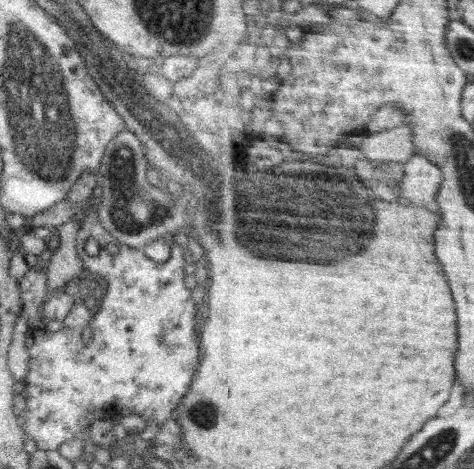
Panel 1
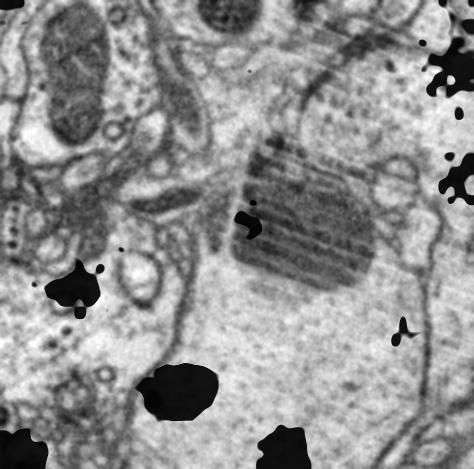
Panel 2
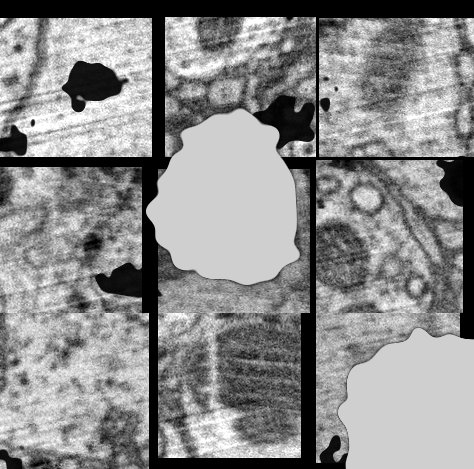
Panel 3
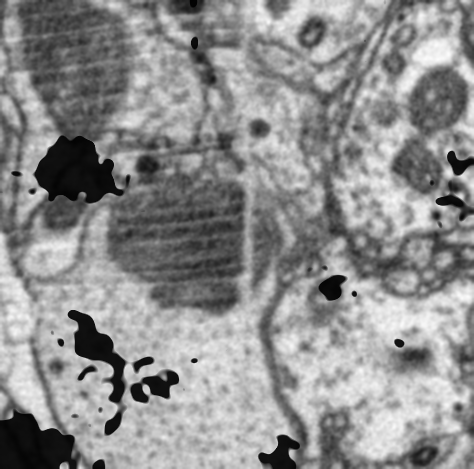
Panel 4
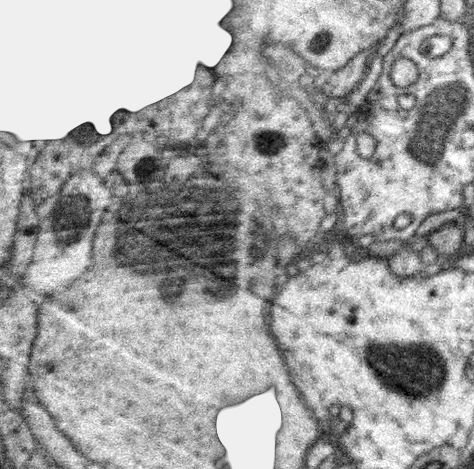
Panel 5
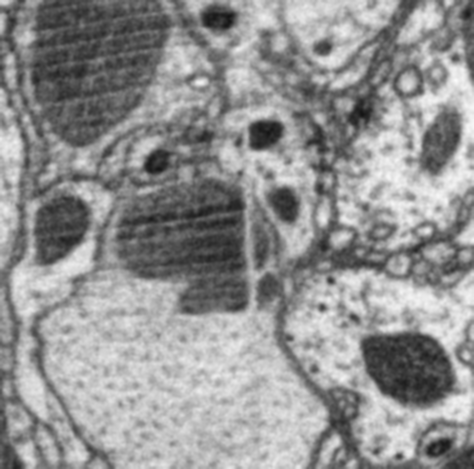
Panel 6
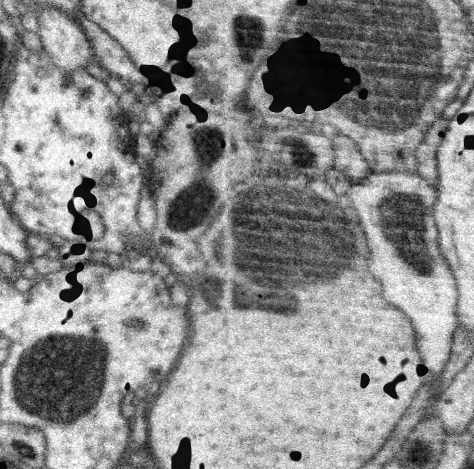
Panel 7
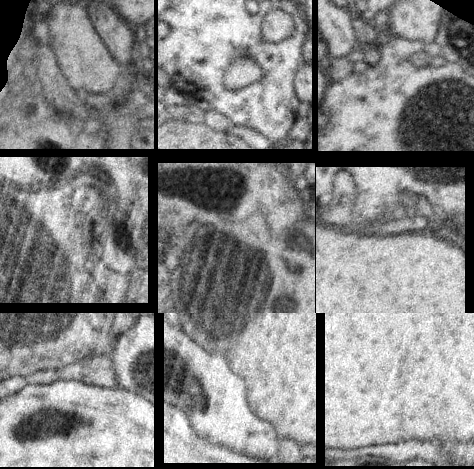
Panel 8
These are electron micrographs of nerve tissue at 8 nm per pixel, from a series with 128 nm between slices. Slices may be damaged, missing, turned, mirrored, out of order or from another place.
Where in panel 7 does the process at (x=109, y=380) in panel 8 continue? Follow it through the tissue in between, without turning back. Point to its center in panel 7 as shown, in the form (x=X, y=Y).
(x=428, y=159)

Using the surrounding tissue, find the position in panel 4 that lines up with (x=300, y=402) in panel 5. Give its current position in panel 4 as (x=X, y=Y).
(x=290, y=412)

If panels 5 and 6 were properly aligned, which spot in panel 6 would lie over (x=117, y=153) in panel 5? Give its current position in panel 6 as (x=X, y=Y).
(x=113, y=154)

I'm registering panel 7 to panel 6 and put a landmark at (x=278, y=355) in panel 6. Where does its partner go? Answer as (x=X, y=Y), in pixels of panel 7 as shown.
(x=201, y=355)

